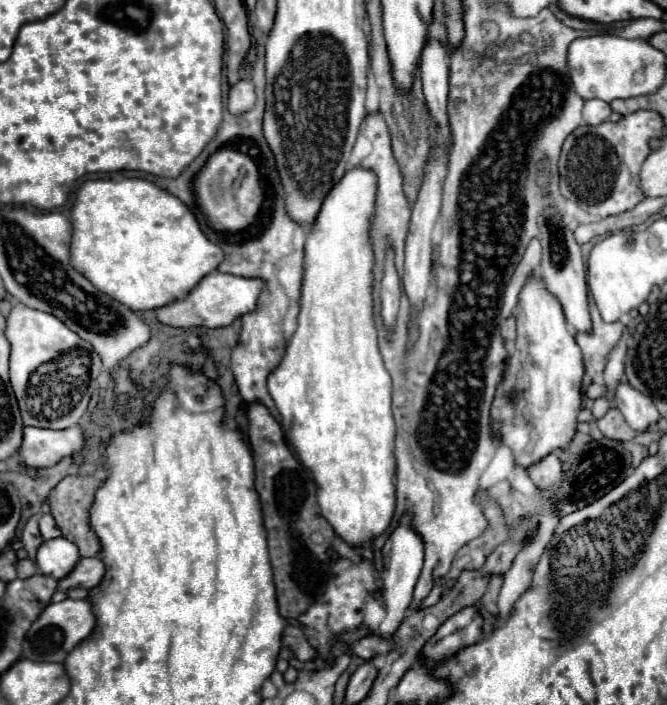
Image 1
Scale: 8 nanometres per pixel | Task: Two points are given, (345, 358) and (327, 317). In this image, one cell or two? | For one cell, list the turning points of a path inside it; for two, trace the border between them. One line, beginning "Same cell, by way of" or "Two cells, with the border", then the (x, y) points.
Same cell, by way of (337, 352)

